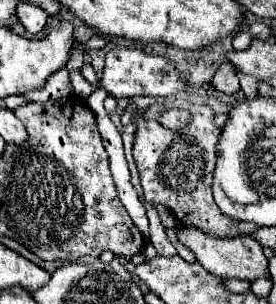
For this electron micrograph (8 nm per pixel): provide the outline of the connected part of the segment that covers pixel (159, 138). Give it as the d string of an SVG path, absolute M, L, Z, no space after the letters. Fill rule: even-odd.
M185 100L153 104L145 110L145 114L137 122L135 144L133 144L133 158L137 162L143 194L149 204L155 206L161 204L169 208L179 220L179 226L199 228L201 232L213 234L215 238L251 234L253 230L257 230L257 226L245 222L233 222L231 218L221 214L217 204L213 202L211 180L217 160L215 148L221 136L221 128L217 128L213 120L215 112L207 104L189 104ZM171 108L183 108L191 112L191 120L185 128L169 130L159 122L161 114Z

